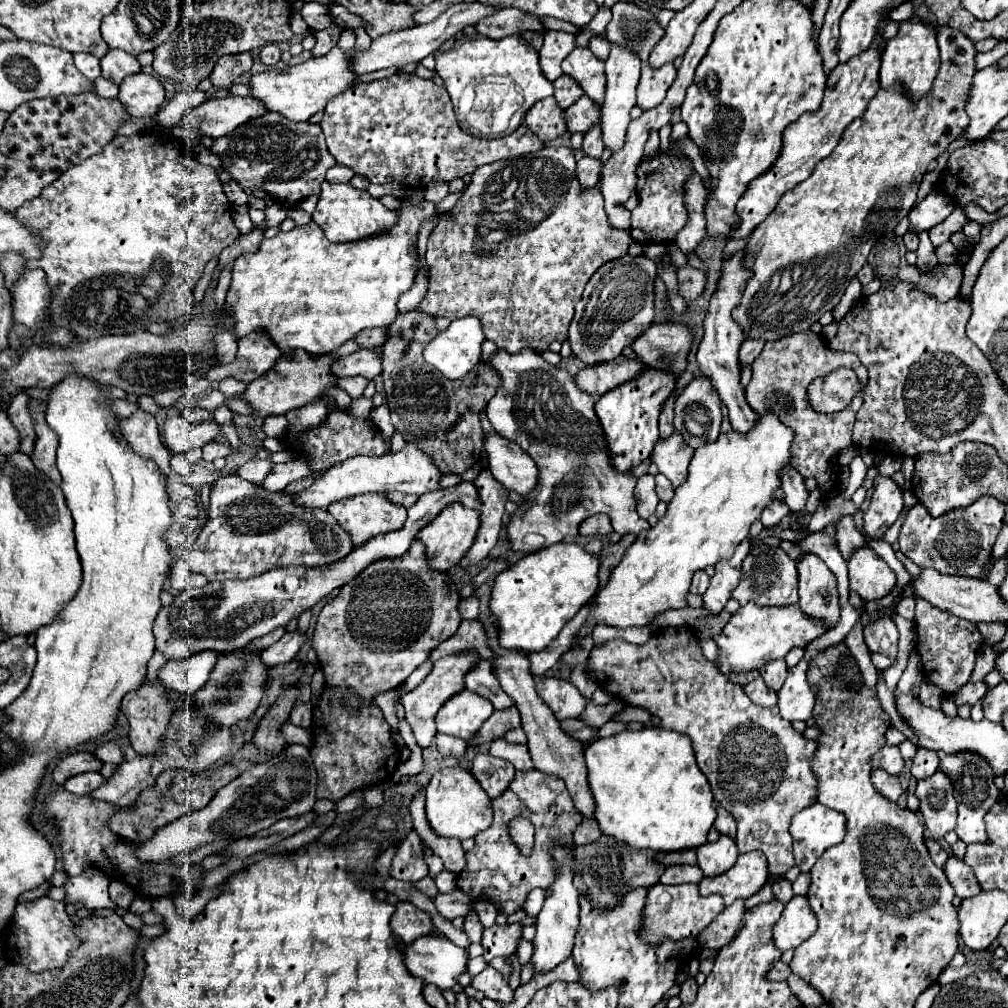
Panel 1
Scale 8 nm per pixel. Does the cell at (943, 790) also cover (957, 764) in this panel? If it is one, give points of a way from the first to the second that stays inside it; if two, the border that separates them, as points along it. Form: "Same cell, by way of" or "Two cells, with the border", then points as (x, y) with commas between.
Two cells, with the border (938, 769), (948, 774), (949, 778), (952, 778), (953, 786), (956, 790), (955, 795), (959, 805), (957, 825), (954, 830)

